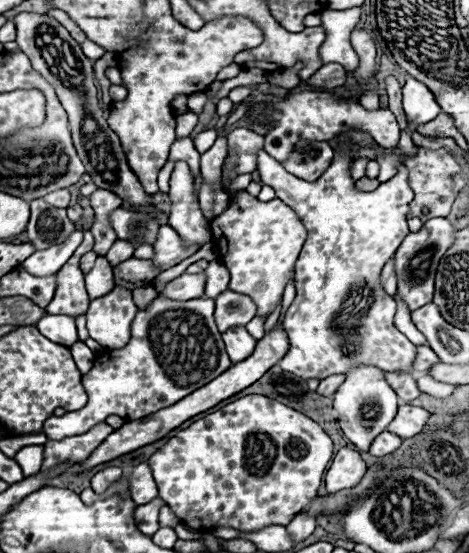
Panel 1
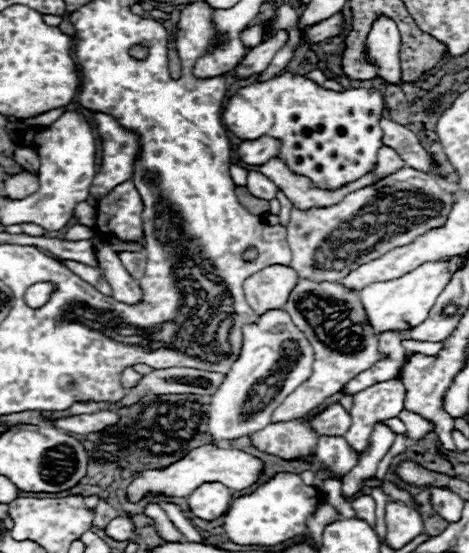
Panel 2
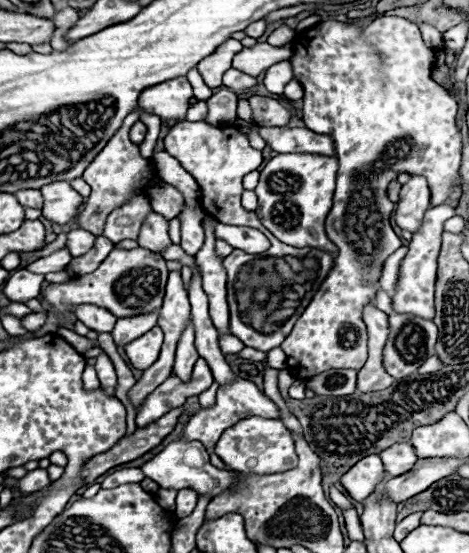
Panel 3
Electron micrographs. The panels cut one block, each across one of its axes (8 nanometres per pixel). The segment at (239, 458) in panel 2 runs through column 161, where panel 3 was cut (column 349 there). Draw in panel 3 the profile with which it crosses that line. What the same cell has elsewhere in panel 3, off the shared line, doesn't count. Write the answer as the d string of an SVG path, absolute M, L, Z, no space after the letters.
M378 454L362 458L340 478L342 486L356 502L364 502L382 480L384 480L384 468Z

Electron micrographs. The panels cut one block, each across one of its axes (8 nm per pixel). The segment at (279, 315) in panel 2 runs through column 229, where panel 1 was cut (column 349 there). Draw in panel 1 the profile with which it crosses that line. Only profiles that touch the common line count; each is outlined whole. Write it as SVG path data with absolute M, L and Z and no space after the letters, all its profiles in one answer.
M358 366L346 374L346 382L334 394L334 408L338 412L338 422L344 436L362 452L368 452L374 438L386 430L396 414L396 394L390 384L382 378L382 370L374 366Z

